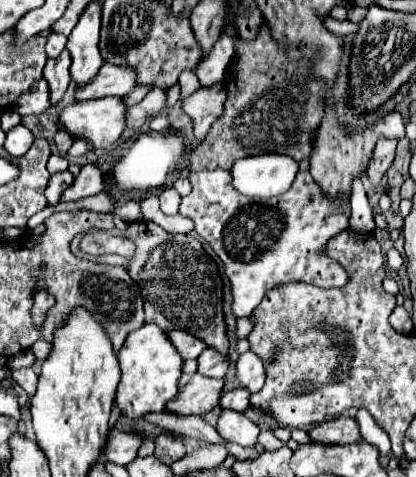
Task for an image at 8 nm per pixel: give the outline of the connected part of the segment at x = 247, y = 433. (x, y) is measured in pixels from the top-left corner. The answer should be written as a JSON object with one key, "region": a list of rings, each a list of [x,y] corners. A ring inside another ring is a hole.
{"region":[[[222,410],[220,420],[218,420],[218,432],[222,438],[226,438],[230,442],[254,448],[258,444],[260,428],[240,412]]]}

